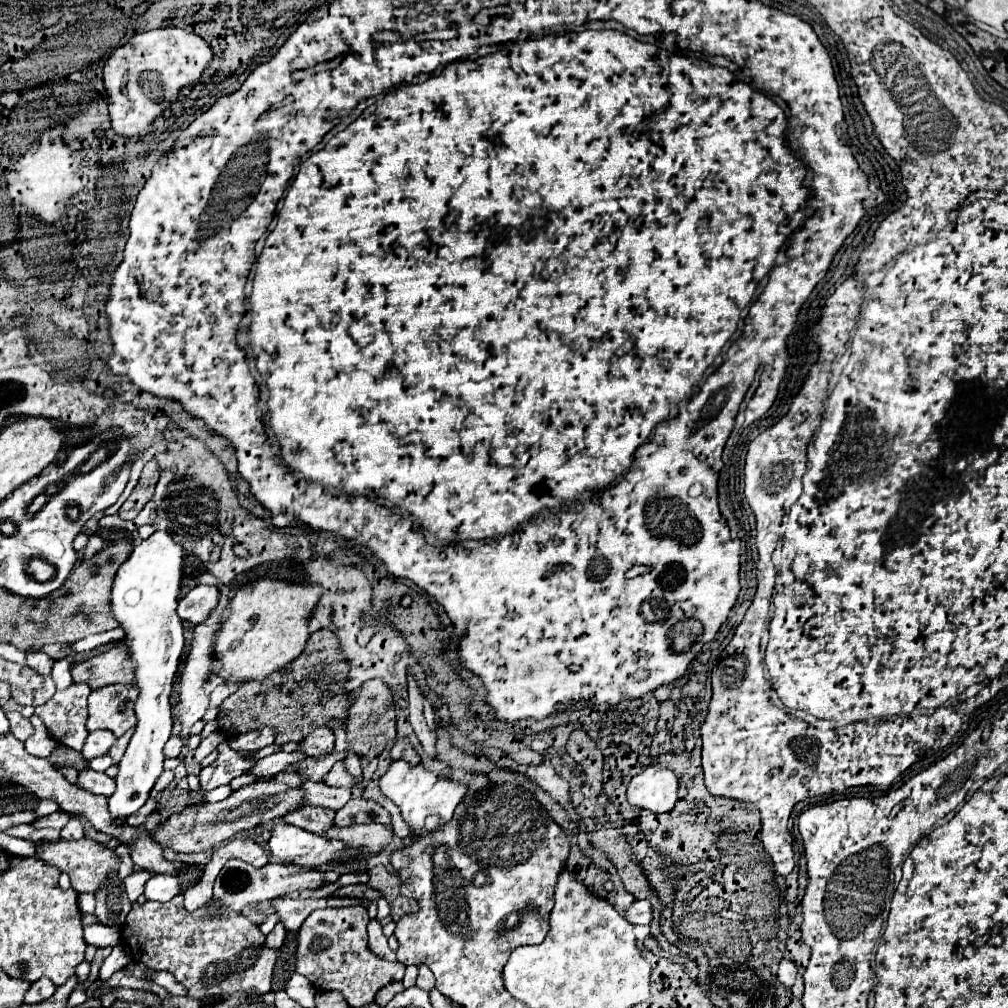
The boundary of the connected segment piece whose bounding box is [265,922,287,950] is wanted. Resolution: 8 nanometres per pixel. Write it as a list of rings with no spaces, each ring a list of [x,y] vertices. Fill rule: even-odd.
[[[279,922],[279,924],[275,924],[275,928],[267,934],[267,938],[265,938],[265,944],[267,944],[267,948],[273,948],[273,950],[277,950],[281,944],[283,944],[283,940],[285,940],[285,928],[283,928],[283,924]]]

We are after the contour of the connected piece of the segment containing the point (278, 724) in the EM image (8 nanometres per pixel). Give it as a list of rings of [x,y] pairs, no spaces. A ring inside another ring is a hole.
[[[331,630],[313,632],[301,656],[291,664],[291,668],[277,670],[261,682],[245,682],[237,692],[225,698],[217,714],[217,732],[231,740],[245,732],[269,726],[275,728],[275,744],[285,744],[299,742],[311,732],[311,728],[325,726],[329,718],[345,720],[351,700],[343,690],[343,684],[349,668],[339,650],[337,636]]]

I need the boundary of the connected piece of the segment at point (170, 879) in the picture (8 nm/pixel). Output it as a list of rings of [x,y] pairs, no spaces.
[[[169,874],[151,876],[151,880],[147,880],[145,892],[143,892],[143,896],[147,900],[155,900],[155,902],[167,902],[177,894],[181,894],[181,882],[177,876],[169,876]]]

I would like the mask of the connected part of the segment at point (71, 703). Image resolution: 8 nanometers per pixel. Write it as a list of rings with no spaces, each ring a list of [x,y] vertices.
[[[71,684],[69,688],[57,692],[51,702],[35,708],[35,714],[45,722],[49,734],[73,750],[81,750],[87,738],[87,684]]]

